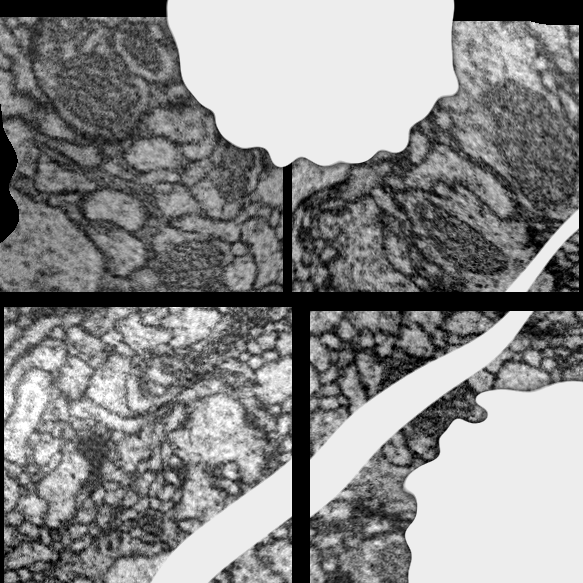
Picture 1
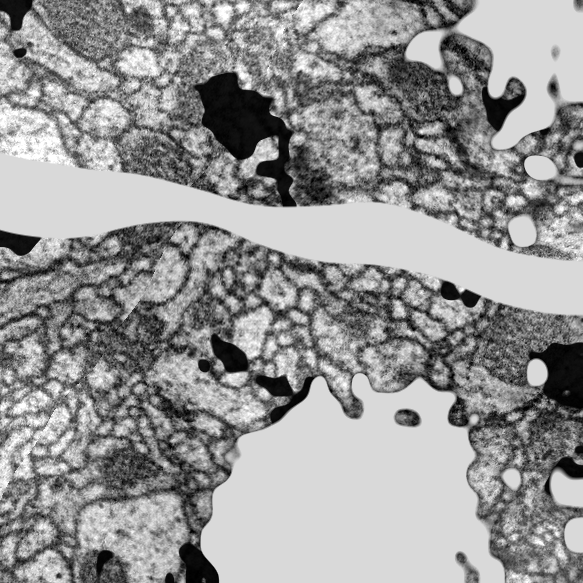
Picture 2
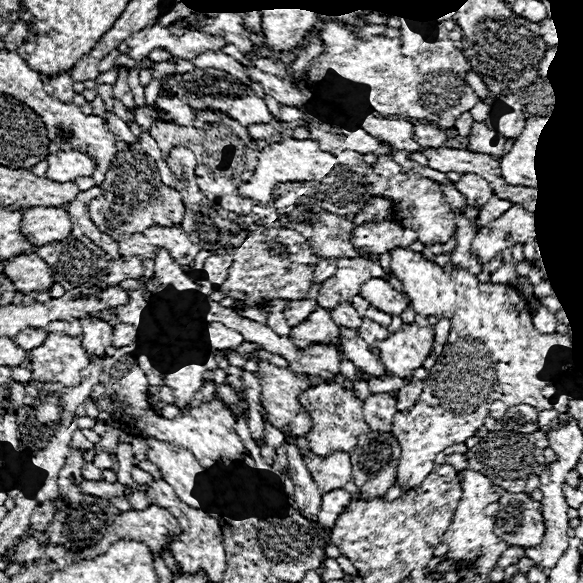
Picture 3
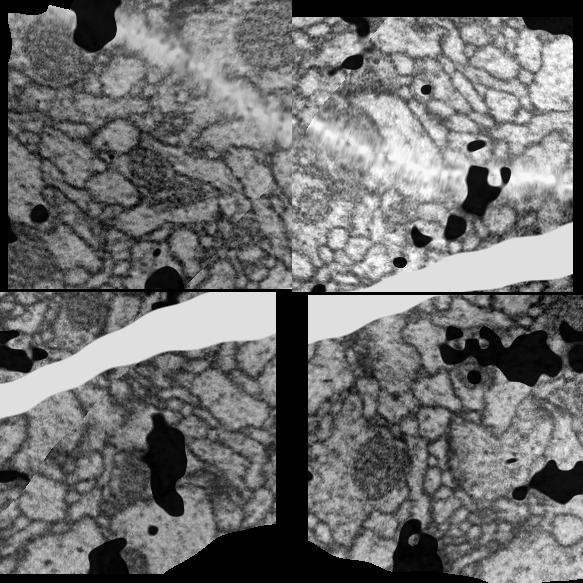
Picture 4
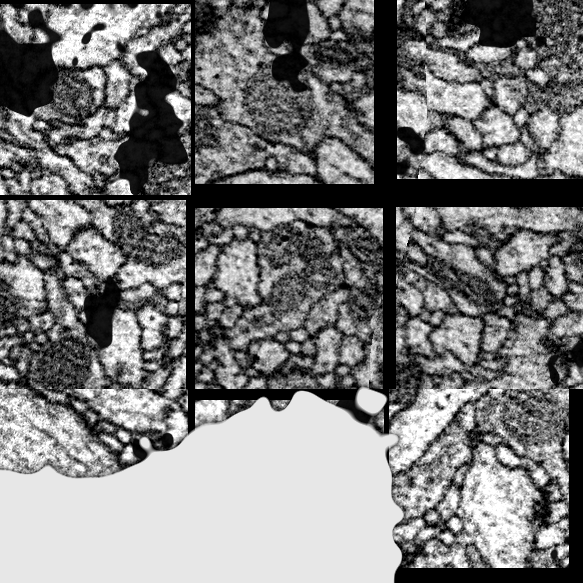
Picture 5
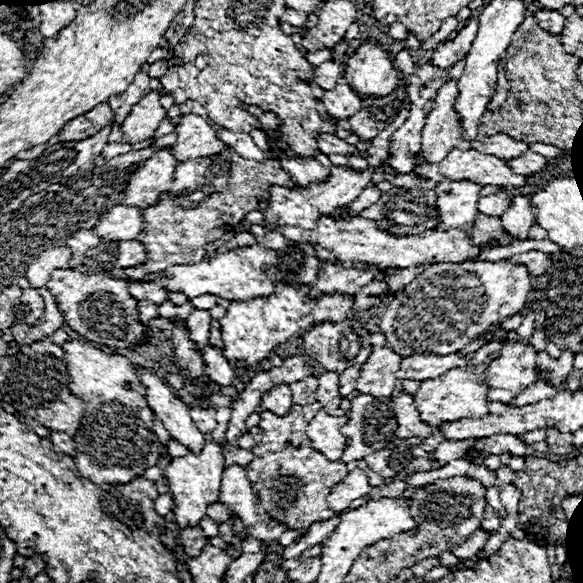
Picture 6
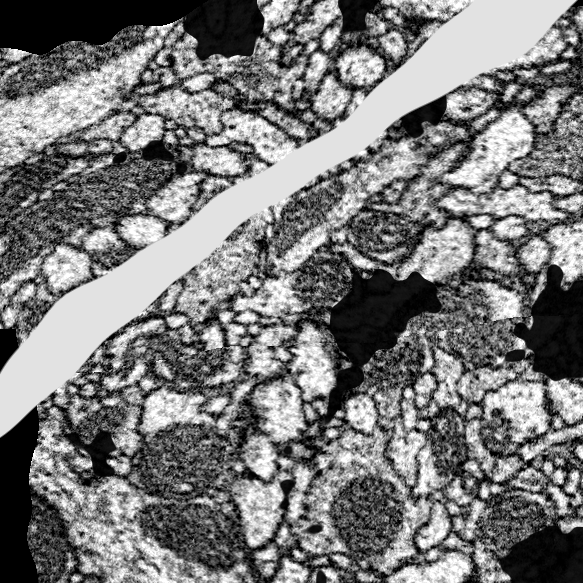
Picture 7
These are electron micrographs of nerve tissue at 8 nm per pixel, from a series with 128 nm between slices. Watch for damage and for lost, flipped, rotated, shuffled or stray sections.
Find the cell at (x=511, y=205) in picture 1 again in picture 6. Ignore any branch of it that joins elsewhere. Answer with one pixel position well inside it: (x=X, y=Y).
(x=531, y=163)

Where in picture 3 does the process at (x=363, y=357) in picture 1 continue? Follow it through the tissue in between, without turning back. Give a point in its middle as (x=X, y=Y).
(x=280, y=386)

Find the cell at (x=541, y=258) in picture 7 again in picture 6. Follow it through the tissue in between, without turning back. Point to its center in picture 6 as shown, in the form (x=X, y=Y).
(x=517, y=222)

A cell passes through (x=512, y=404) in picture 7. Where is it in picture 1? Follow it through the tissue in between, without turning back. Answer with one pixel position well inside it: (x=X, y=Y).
(x=517, y=384)

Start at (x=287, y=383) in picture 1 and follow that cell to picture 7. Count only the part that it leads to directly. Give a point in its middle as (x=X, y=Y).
(x=260, y=505)

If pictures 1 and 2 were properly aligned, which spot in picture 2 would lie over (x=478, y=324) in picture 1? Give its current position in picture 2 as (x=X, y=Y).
(x=441, y=190)

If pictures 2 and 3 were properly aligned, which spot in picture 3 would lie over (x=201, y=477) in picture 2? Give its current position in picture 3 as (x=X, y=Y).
(x=168, y=518)

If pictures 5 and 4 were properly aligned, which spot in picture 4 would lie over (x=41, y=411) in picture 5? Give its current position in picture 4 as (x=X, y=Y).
(x=72, y=397)

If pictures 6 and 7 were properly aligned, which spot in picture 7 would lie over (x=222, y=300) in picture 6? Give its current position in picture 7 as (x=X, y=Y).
(x=248, y=319)

